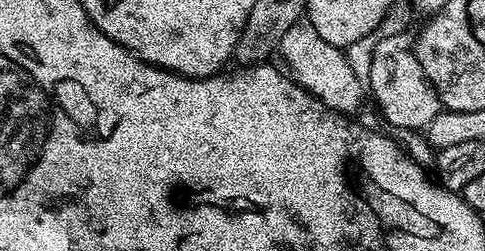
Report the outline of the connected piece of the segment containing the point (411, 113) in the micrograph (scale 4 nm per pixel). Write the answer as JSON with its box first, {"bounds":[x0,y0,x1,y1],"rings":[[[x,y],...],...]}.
{"bounds":[369,31,441,130],"rings":[[[404,31],[388,37],[379,37],[376,40],[375,50],[371,53],[371,85],[369,81],[369,93],[375,96],[379,104],[379,113],[395,129],[419,129],[426,130],[432,119],[441,112],[439,96],[434,87],[429,83],[425,71],[421,71],[421,63],[417,63],[413,48],[413,37],[410,32]]]}

